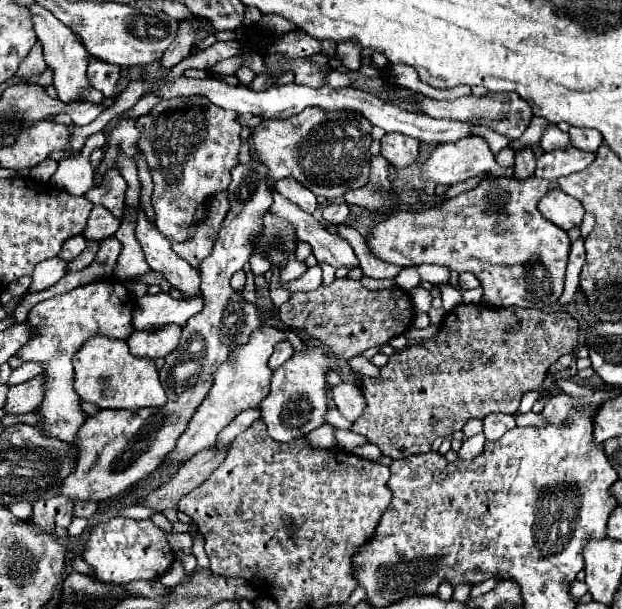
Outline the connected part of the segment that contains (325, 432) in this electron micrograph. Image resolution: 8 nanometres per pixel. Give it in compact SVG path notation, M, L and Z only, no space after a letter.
M323 424L323 426L315 428L315 430L311 430L311 434L307 434L305 440L315 450L333 450L333 448L337 448L337 440L333 436L333 430L335 430L333 426Z

